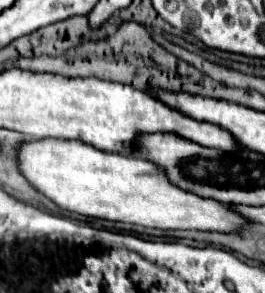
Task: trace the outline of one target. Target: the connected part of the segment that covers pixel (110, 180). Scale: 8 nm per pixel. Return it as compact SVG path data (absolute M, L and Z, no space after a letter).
M40 139L20 143L16 161L18 171L36 191L46 195L58 207L80 215L156 229L234 231L236 227L246 225L246 219L234 215L228 205L178 189L168 183L160 167L152 167L152 163L140 157L104 153L80 141Z

